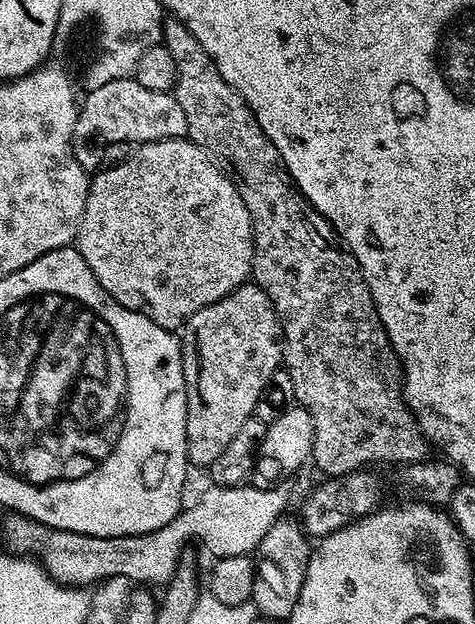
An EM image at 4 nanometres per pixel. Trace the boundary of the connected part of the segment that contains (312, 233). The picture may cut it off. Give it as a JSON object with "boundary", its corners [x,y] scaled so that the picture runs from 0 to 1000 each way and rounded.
{"boundary":[[[366,30],[345,32],[339,69],[356,82],[356,88],[364,88],[364,101],[373,101],[373,127],[368,128],[364,154],[373,159],[373,165],[381,165],[381,178],[389,178],[394,220],[486,285],[486,292],[499,300],[499,306],[507,313],[507,319],[528,346],[528,369],[537,372],[537,407],[528,417],[528,444],[535,455],[545,457],[549,466],[558,466],[558,473],[566,473],[566,479],[579,494],[579,502],[587,508],[587,522],[596,526],[594,590],[604,593],[608,607],[617,607],[617,627],[621,628],[623,644],[627,644],[636,655],[651,659],[651,671],[659,671],[663,689],[659,691],[655,729],[661,750],[674,760],[680,756],[680,761],[695,766],[724,763],[728,758],[752,756],[756,753],[771,753],[775,748],[794,748],[785,745],[840,745],[840,748],[855,748],[867,740],[893,740],[901,737],[903,726],[899,726],[899,720],[903,721],[903,708],[882,688],[880,678],[874,676],[874,667],[865,662],[865,654],[861,654],[857,643],[848,638],[848,588],[842,585],[832,558],[823,553],[819,537],[794,505],[794,492],[785,486],[785,473],[768,454],[764,436],[752,421],[752,415],[743,410],[737,399],[718,391],[705,369],[697,364],[695,354],[686,348],[678,348],[642,321],[636,309],[629,308],[629,300],[608,280],[604,264],[592,255],[583,236],[575,236],[575,229],[541,197],[533,178],[520,170],[512,154],[488,136],[474,133],[465,114],[457,114],[448,95],[432,82],[432,75],[423,75],[423,69],[415,69],[415,63],[398,50],[398,43],[389,43],[389,37]]]}

